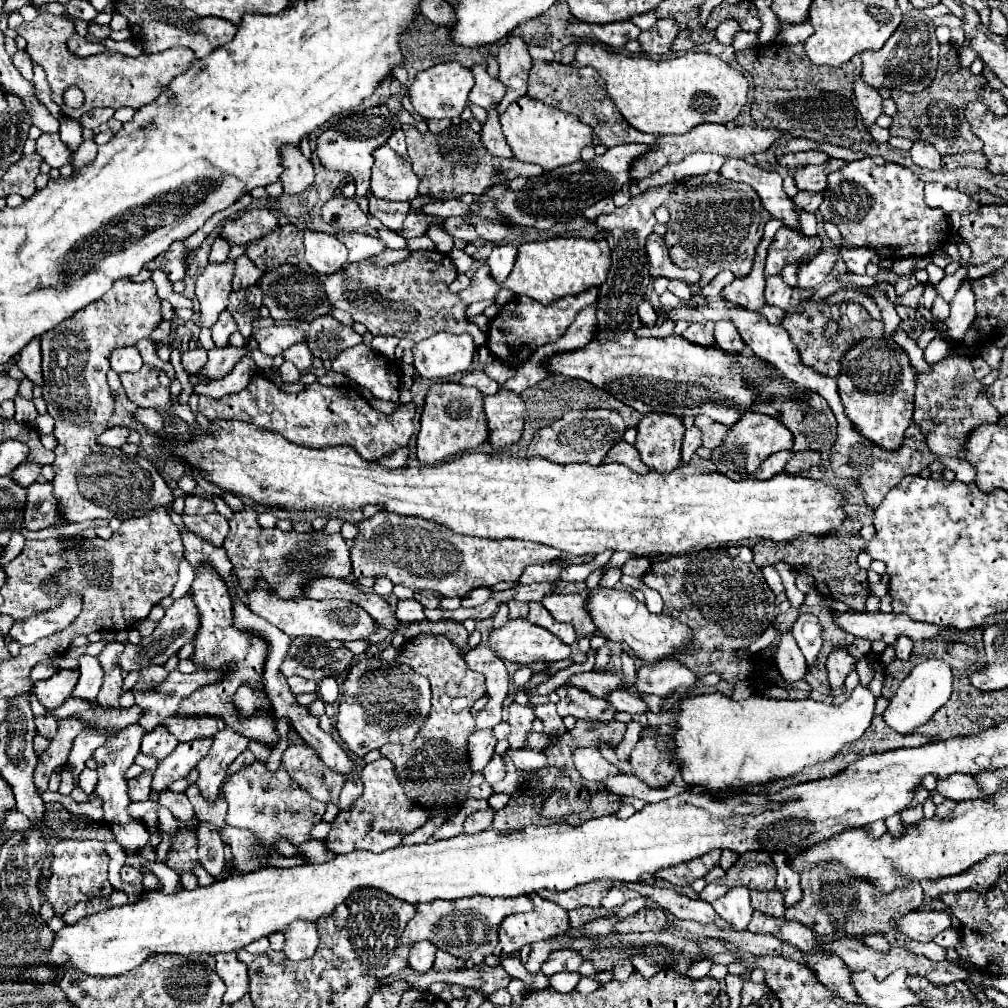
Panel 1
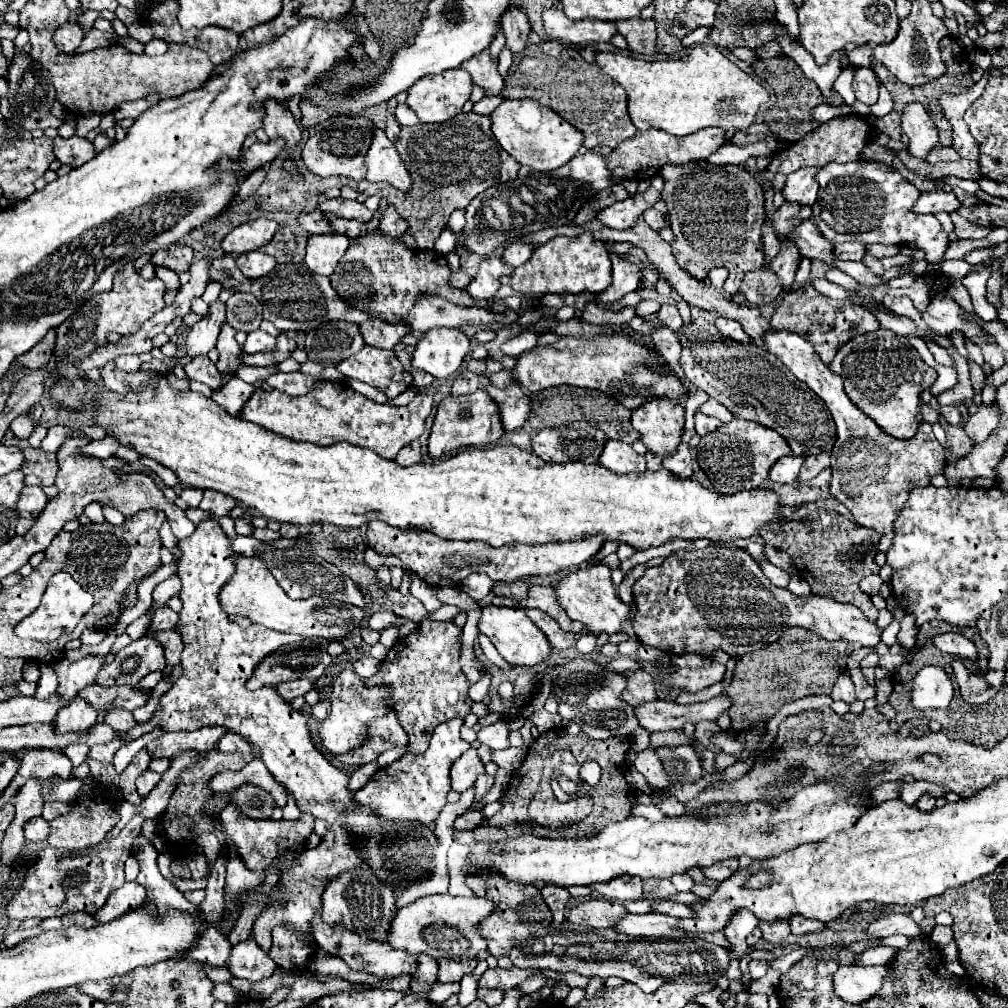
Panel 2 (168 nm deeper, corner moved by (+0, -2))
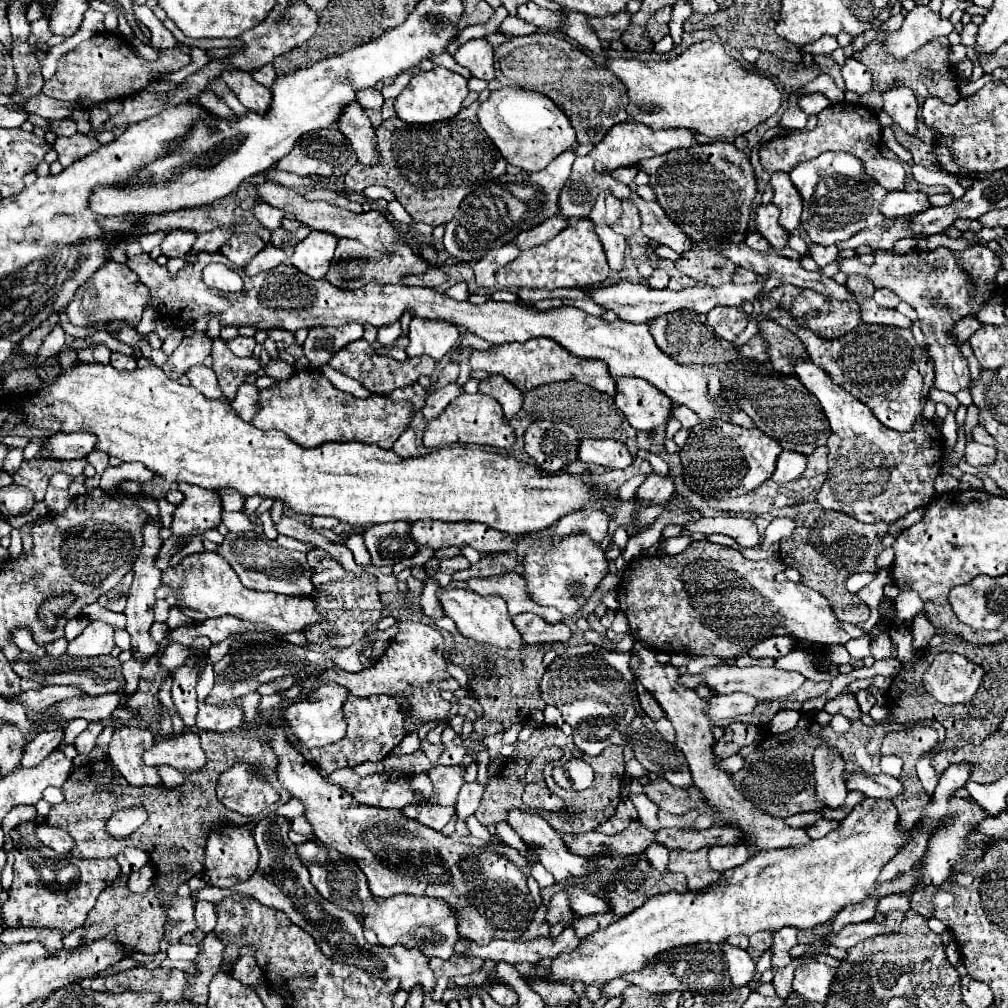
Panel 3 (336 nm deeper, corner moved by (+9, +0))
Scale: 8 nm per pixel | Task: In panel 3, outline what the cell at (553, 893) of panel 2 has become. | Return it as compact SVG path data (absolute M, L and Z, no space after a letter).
M541 904L539 908L537 908L537 912L535 912L535 916L533 916L533 922L531 922L531 926L523 932L523 936L519 938L519 940L535 940L535 938L547 938L549 936L549 924L547 924L547 920L545 920L545 904Z

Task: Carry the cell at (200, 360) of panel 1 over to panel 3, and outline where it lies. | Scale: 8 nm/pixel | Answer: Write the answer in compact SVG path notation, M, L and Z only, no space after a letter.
M199 364L199 366L193 366L189 372L187 372L187 378L191 380L191 386L197 388L205 398L223 398L223 392L217 384L217 376L211 368Z

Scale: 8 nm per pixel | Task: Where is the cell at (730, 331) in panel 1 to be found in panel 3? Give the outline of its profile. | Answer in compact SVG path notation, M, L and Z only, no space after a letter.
M713 308L707 312L707 322L715 330L717 336L733 342L739 332L745 330L749 316L743 312L743 308Z

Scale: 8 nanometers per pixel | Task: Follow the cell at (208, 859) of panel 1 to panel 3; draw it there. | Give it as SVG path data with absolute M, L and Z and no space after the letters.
M197 902L195 906L195 922L197 928L191 934L185 934L181 938L183 944L201 944L201 940L215 928L217 922L217 914L215 914L215 906L211 902Z

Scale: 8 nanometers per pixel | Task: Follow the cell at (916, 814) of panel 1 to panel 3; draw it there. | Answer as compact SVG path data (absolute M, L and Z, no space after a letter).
M932 749L929 754L925 754L925 756L921 756L921 760L917 762L917 776L919 776L919 780L921 780L921 784L923 784L923 788L927 790L927 794L933 794L933 790L935 790L935 786L937 786L937 782L939 782L939 776L937 776L937 772L935 772L935 768L931 766L931 754L938 753L938 749Z

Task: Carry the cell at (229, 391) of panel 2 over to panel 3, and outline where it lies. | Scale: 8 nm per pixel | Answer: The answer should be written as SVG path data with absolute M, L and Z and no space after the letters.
M245 382L239 388L235 400L231 402L231 408L235 410L235 414L239 414L239 418L251 422L259 412L259 388L255 384Z

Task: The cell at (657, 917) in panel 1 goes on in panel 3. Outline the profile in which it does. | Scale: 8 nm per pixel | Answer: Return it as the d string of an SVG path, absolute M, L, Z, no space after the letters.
M557 892L547 908L547 922L549 924L557 924L557 922L565 922L571 924L573 920L577 920L577 916L571 912L569 908L569 900L567 900L567 892Z

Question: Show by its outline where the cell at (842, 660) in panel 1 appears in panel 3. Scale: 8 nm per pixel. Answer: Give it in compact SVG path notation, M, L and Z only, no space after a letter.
M853 694L837 696L837 698L829 700L829 702L825 704L825 712L829 712L831 716L843 714L843 716L849 718L851 722L855 722L855 720L861 718L861 710L859 710L859 704L857 704L857 700L855 700Z

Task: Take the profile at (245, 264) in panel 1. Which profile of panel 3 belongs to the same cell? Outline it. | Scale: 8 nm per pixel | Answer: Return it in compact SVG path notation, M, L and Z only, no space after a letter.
M267 246L263 248L253 260L251 260L251 266L245 268L245 274L251 274L251 276L257 276L261 272L269 272L273 270L275 266L279 264L287 264L287 256L281 248L275 248L275 246Z

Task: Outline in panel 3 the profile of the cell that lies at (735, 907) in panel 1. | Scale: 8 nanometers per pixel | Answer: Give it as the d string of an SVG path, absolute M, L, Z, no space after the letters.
M723 944L723 952L727 958L727 970L729 970L733 986L735 988L749 986L753 980L753 974L755 974L755 964L753 964L751 956L745 950L733 948L727 944Z

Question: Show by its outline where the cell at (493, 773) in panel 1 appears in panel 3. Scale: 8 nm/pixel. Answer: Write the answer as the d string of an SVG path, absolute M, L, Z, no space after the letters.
M477 782L463 784L463 788L461 788L461 792L459 792L459 798L457 798L457 804L455 804L457 816L459 816L461 820L465 820L465 818L469 818L471 814L477 812L479 802L481 802L481 796L483 796L483 790L485 790L485 788L483 788L481 784L477 784Z

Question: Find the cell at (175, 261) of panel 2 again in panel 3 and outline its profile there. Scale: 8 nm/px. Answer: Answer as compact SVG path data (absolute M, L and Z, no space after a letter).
M171 230L171 232L165 236L165 240L163 240L163 244L161 244L161 250L163 250L163 254L169 256L169 258L173 258L173 256L185 258L185 256L189 254L191 246L195 244L195 236L197 236L195 232Z

